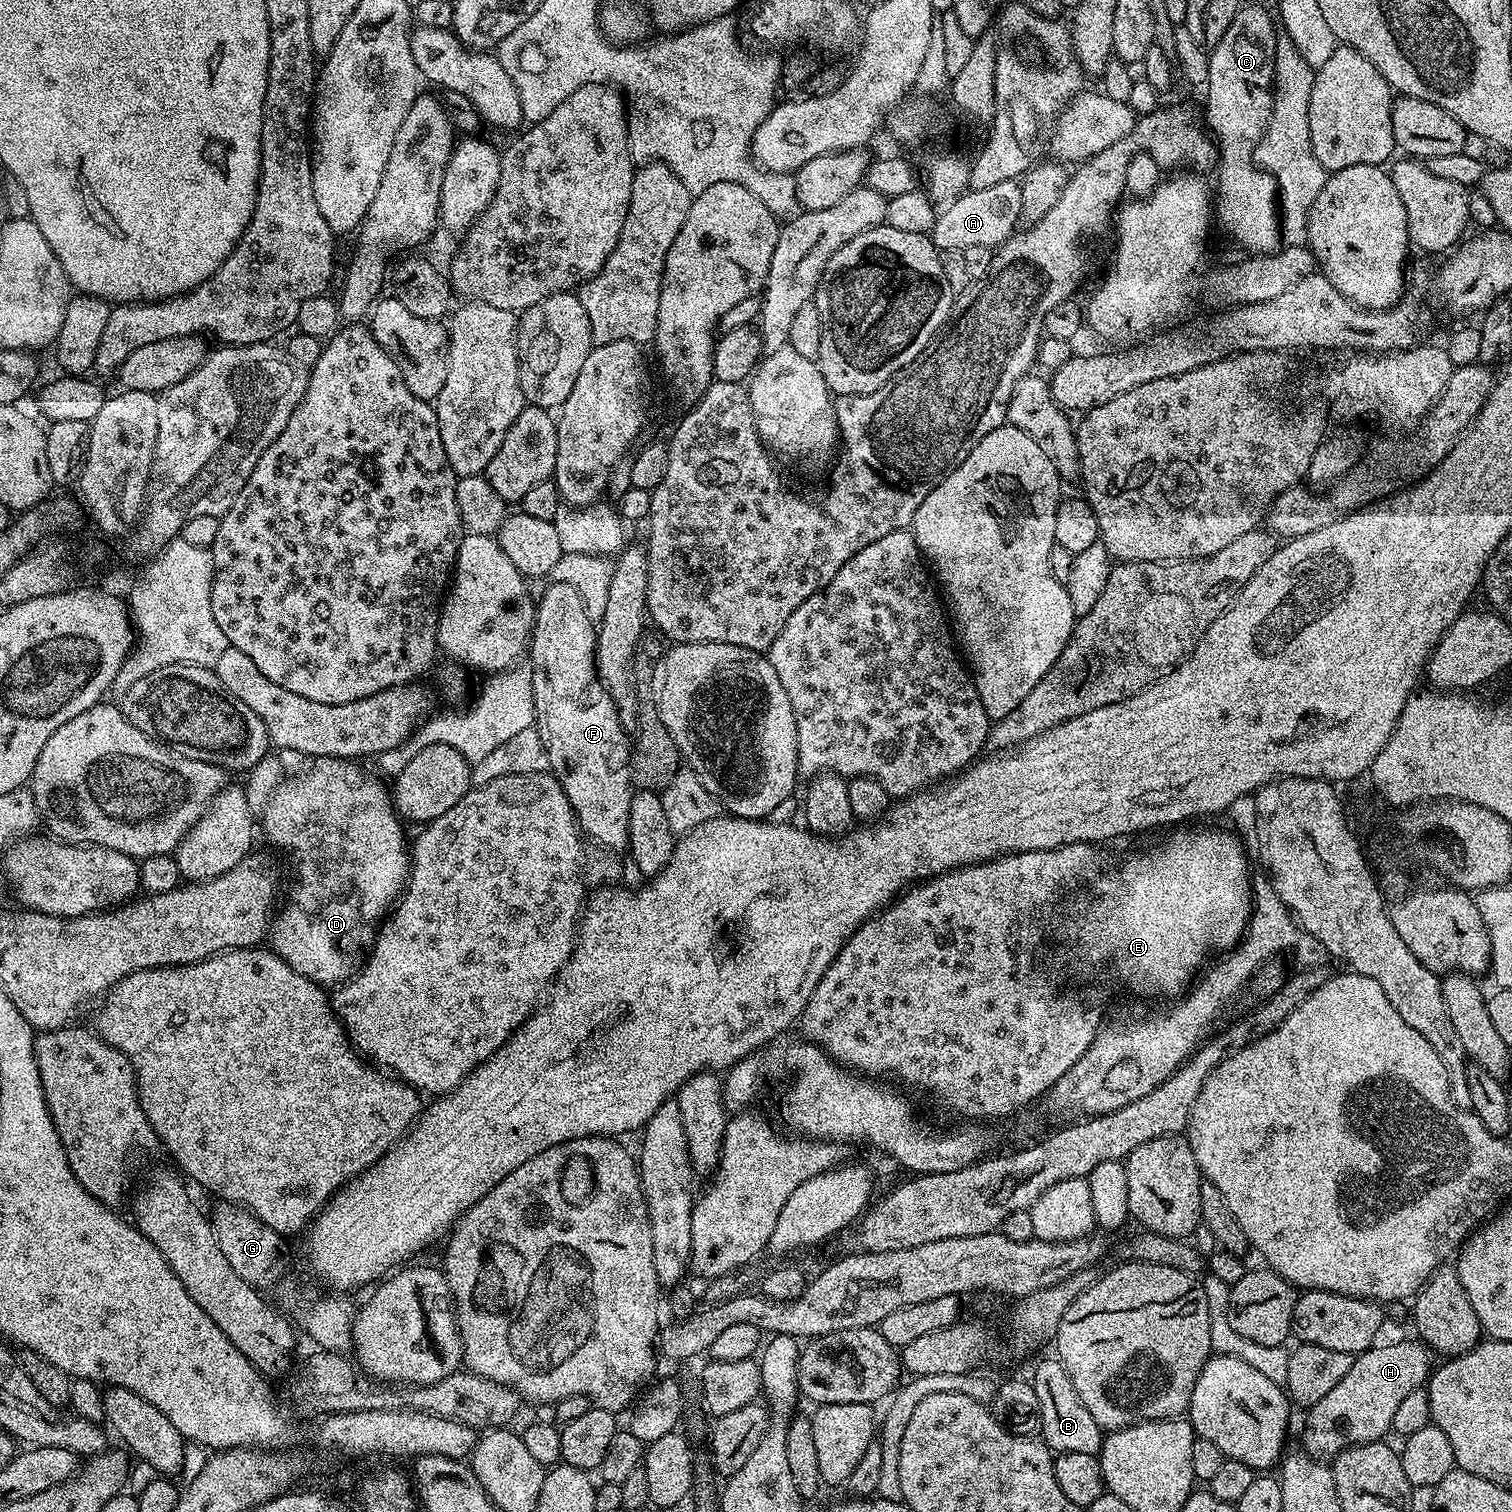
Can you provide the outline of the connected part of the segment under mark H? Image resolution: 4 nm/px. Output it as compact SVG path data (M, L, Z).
M1419 1339L1396 1340L1393 1344L1377 1343L1353 1359L1346 1378L1307 1409L1304 1420L1304 1448L1309 1457L1321 1462L1331 1461L1354 1444L1375 1444L1392 1432L1394 1413L1402 1398L1413 1390L1425 1387L1433 1371L1433 1353Z

